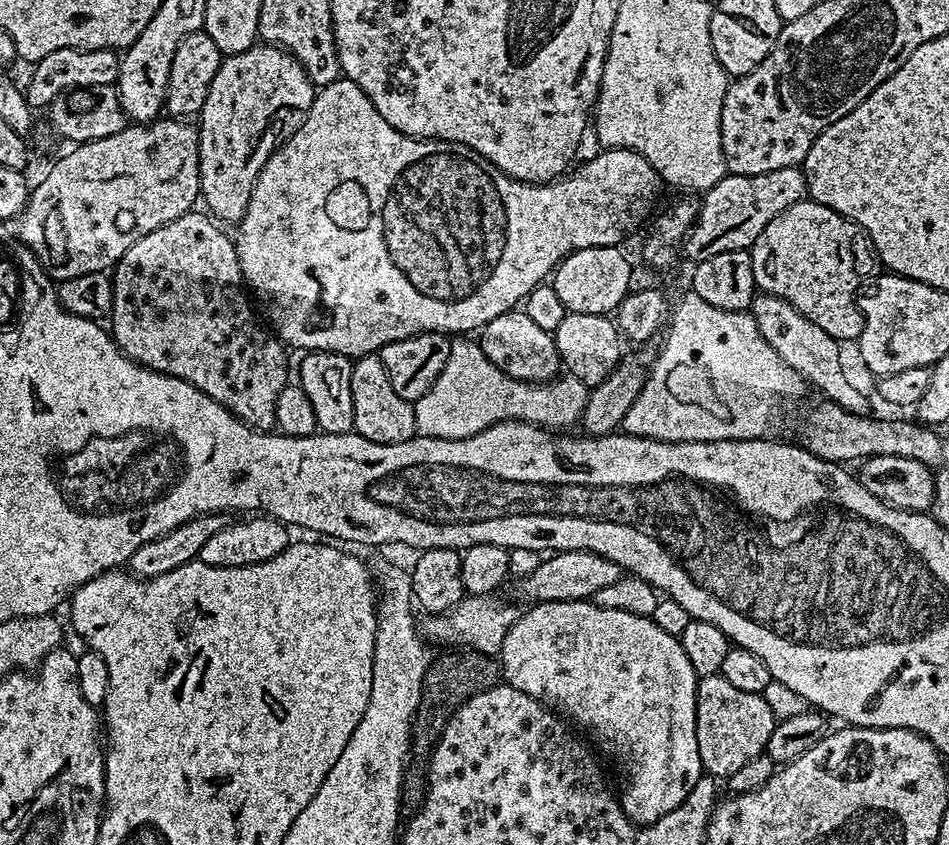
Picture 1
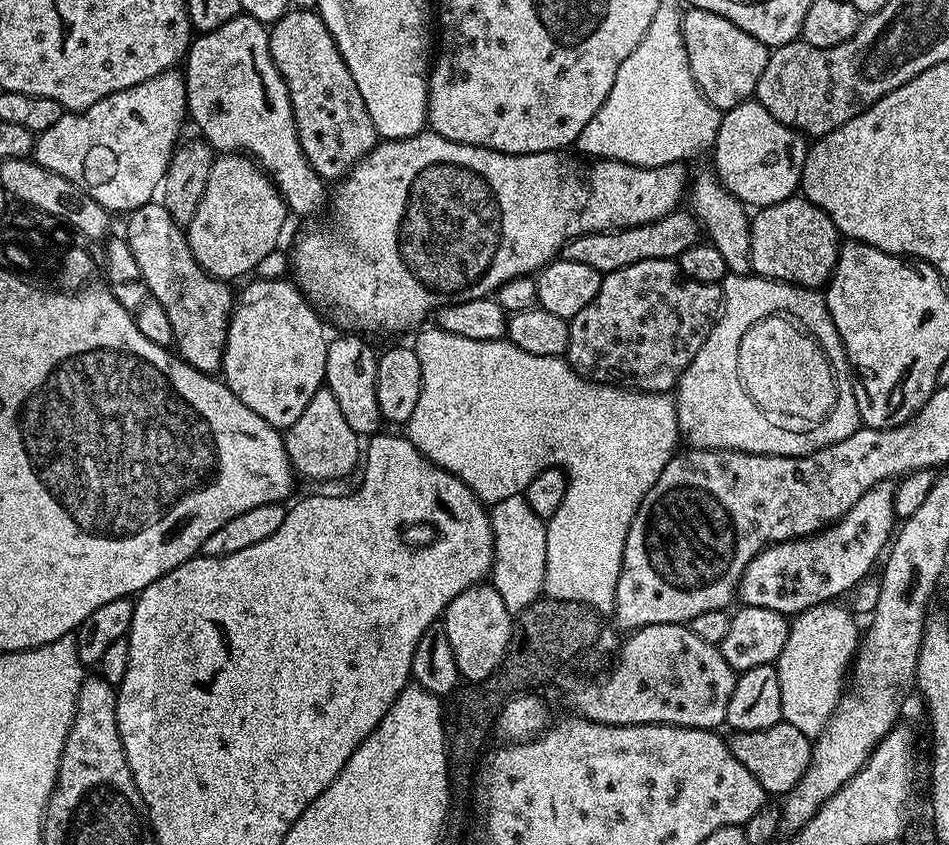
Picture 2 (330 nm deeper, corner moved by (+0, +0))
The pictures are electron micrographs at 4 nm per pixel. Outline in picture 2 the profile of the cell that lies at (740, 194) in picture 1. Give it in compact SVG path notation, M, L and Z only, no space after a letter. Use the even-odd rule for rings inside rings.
M677 210L649 224L582 234L564 243L562 256L570 262L582 262L582 266L590 266L590 270L598 270L603 274L622 270L622 266L634 266L634 262L642 262L650 258L676 260L682 254L682 250L690 250L690 246L698 243L701 236L702 229L691 211Z

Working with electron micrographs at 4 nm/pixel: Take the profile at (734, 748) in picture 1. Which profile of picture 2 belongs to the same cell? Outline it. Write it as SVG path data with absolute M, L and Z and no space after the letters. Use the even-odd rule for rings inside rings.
M781 722L766 730L732 732L727 745L734 758L738 758L738 762L742 762L742 766L746 766L746 770L750 770L754 778L758 778L765 793L786 794L798 783L802 774L806 774L812 757L813 741L806 734L802 734L802 730Z

